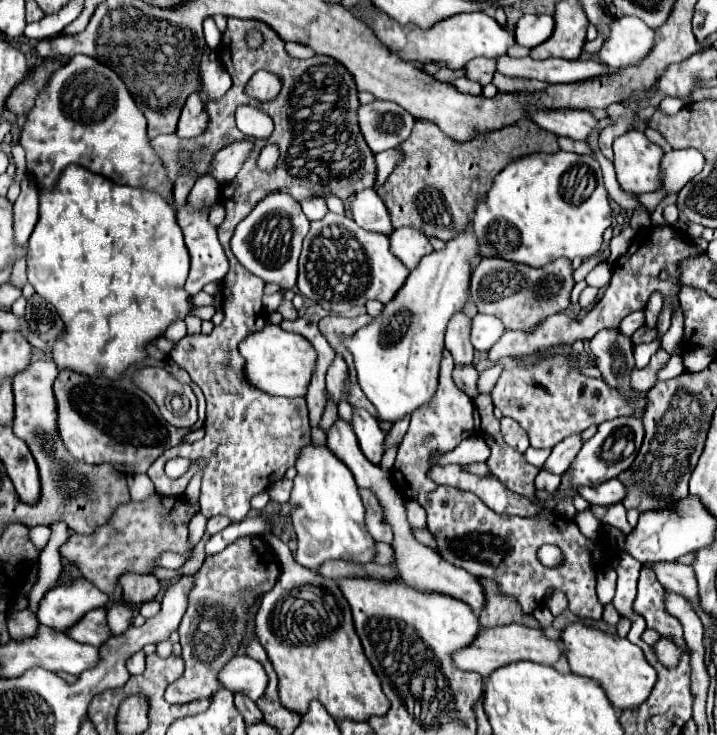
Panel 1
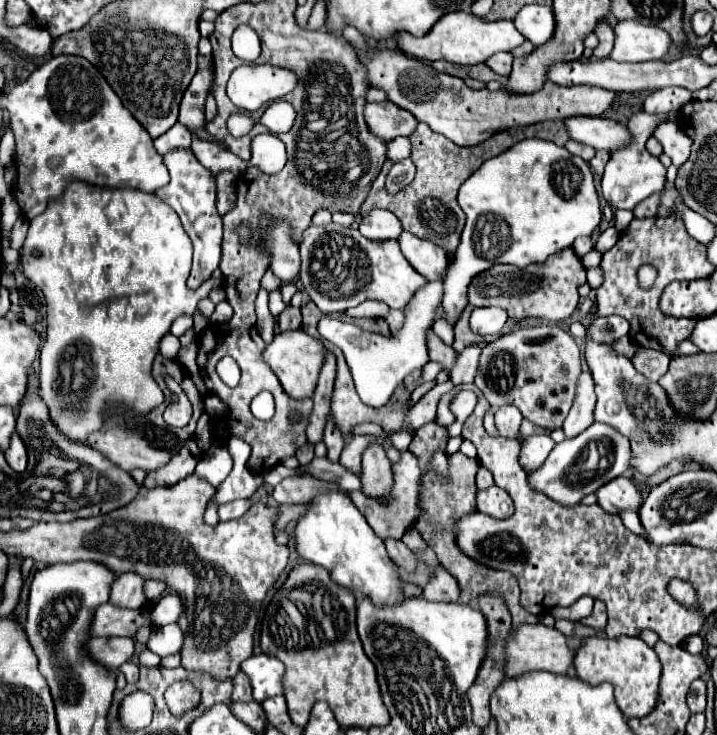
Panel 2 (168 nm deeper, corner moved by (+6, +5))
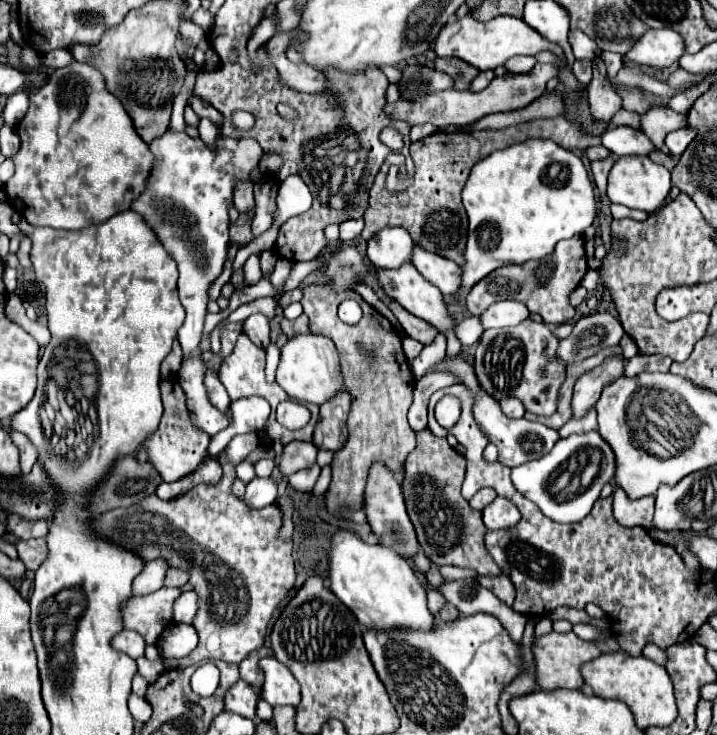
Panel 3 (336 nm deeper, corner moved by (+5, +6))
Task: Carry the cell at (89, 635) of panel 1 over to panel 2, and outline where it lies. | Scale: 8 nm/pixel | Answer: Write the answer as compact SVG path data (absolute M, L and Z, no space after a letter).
M104 603L96 609L90 635L92 637L134 637L136 629L140 625L150 623L150 611L148 609L118 609L110 603Z

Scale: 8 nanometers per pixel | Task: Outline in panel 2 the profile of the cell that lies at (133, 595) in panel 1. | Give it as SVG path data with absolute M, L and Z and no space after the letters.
M144 581L144 595L148 601L154 601L158 599L166 589L166 583L160 583L160 581Z

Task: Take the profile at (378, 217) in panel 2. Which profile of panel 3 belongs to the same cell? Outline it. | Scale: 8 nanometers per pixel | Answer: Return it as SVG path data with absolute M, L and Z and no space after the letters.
M395 226L389 230L381 230L377 238L371 238L367 242L367 256L377 268L399 268L411 262L413 248L415 242L411 240L409 232Z

